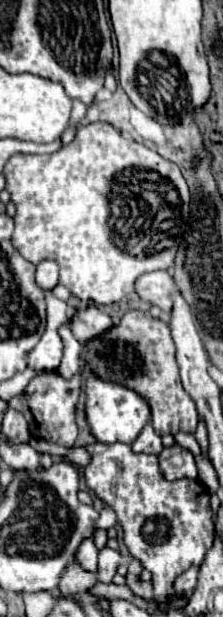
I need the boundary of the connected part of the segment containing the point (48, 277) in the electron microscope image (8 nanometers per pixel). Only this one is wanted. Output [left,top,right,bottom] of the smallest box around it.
[37,260,59,290]

